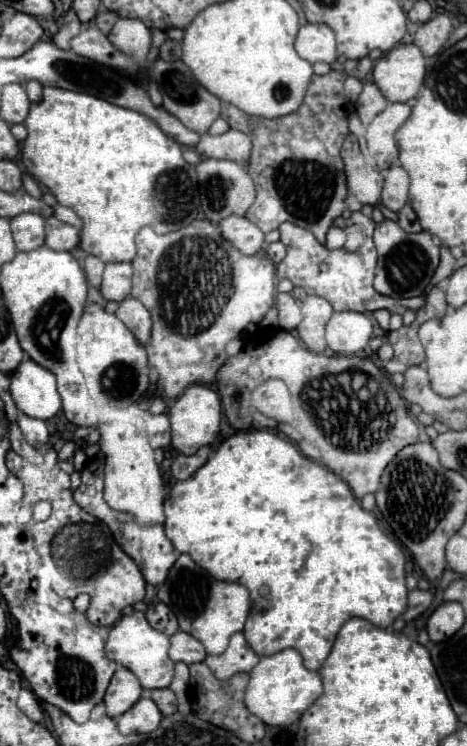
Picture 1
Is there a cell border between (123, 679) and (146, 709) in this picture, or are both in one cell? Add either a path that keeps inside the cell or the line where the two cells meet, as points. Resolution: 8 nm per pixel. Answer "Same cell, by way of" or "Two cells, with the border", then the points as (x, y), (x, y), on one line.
Two cells, with the border (115, 719), (128, 712), (145, 695)

